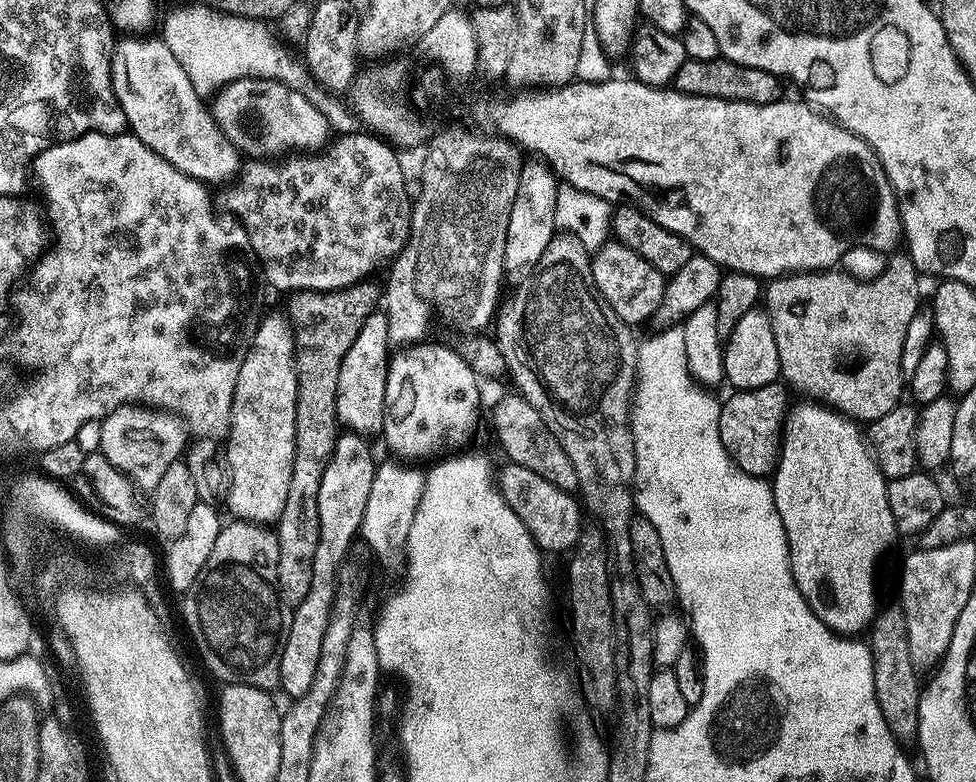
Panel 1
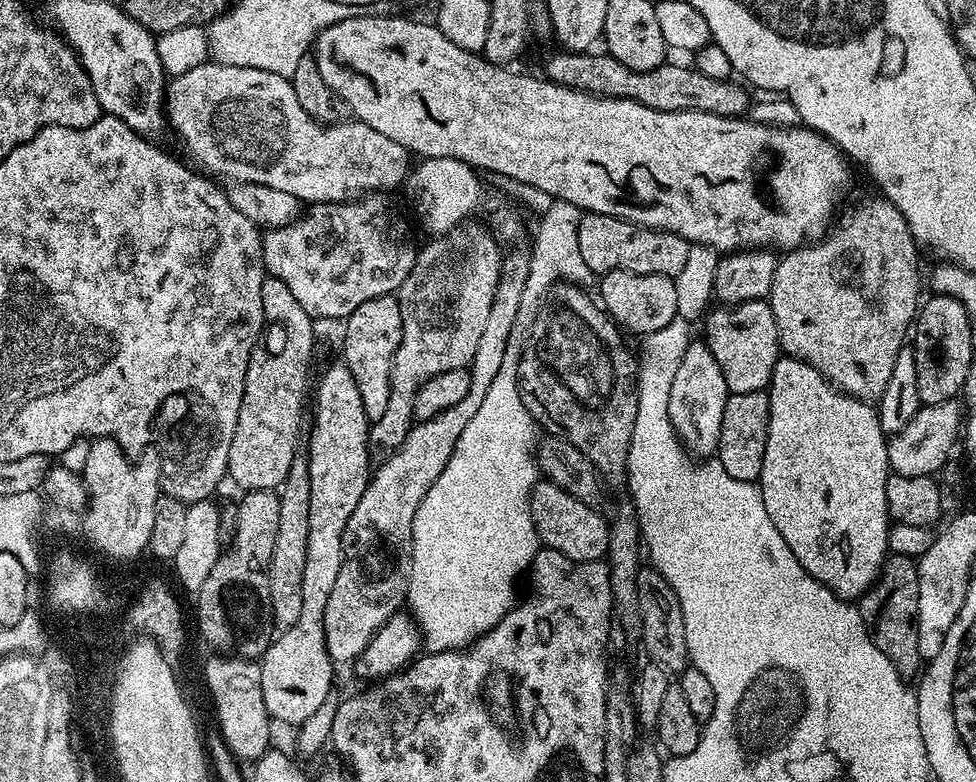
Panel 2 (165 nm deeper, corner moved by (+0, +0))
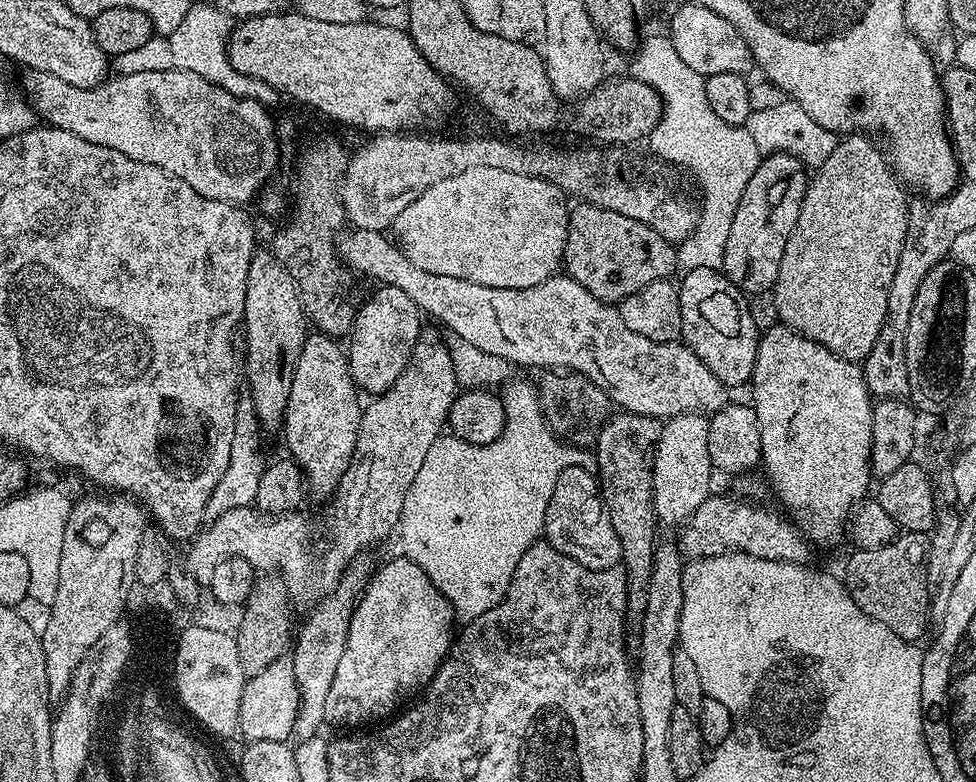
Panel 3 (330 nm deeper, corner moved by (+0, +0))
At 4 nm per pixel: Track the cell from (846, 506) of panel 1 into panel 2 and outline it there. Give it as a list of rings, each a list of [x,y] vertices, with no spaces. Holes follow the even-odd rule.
[[[794,356],[777,360],[766,389],[770,402],[770,422],[766,454],[758,481],[760,497],[778,526],[778,534],[790,546],[794,558],[814,579],[841,600],[855,601],[872,587],[888,551],[890,517],[886,502],[888,440],[880,425],[877,409],[840,391],[814,366]]]

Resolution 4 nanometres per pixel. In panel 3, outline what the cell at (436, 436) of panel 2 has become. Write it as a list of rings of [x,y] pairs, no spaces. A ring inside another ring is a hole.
[[[357,558],[352,561],[351,565],[345,569],[343,569],[342,575],[339,580],[336,581],[334,587],[329,591],[327,596],[321,598],[319,603],[316,604],[315,608],[311,609],[307,613],[308,621],[305,622],[304,625],[299,625],[298,631],[294,636],[294,652],[296,648],[296,654],[294,657],[291,657],[290,663],[294,666],[294,684],[297,688],[297,691],[300,695],[300,713],[296,715],[296,730],[295,735],[299,737],[300,740],[308,740],[312,736],[317,735],[321,731],[320,727],[325,727],[326,721],[324,719],[324,711],[326,710],[326,697],[330,694],[330,685],[334,683],[334,674],[338,670],[338,661],[342,659],[342,650],[346,650],[346,638],[350,634],[350,618],[352,617],[352,612],[356,608],[356,601],[360,599],[364,594],[365,588],[368,586],[369,579],[374,571],[373,565],[368,565],[364,558]]]

